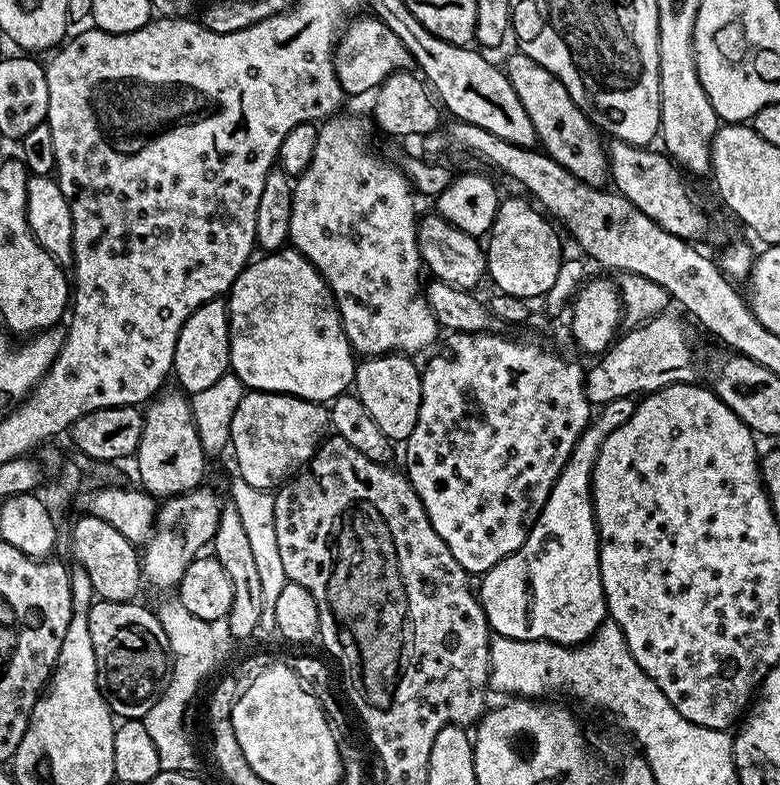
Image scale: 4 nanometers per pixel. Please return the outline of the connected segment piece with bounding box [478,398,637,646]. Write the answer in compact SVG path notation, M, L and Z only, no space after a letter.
M624 399L610 401L608 404L599 405L598 411L593 415L589 425L578 438L578 442L574 446L574 450L570 454L570 458L566 462L566 466L560 471L560 479L552 488L551 494L548 496L548 501L544 504L544 509L540 511L536 518L536 523L532 525L528 540L514 554L510 554L506 558L502 558L502 562L498 562L488 572L483 573L484 580L478 584L478 599L480 605L484 607L484 613L488 619L489 629L497 637L504 637L512 640L552 640L554 643L564 645L579 645L591 639L599 630L600 625L604 623L608 616L608 602L604 598L604 587L602 586L602 578L600 577L600 533L596 530L596 511L592 508L592 471L596 465L596 459L600 453L602 442L606 442L606 438L614 430L618 430L618 426L622 426L622 422L626 422L634 414L637 401L635 399Z

